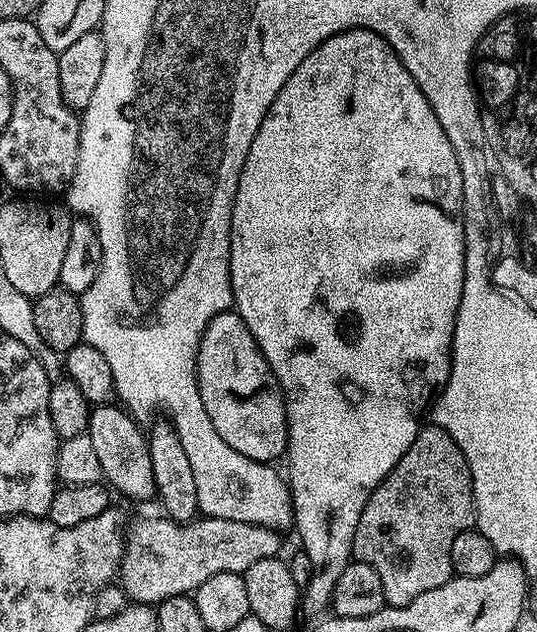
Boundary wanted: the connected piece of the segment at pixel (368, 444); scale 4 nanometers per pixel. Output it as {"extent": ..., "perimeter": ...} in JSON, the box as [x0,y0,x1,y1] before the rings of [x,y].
{"extent":[230,27,466,616],"perimeter":[[[353,27],[328,37],[328,41],[324,41],[316,49],[312,49],[312,53],[308,53],[308,57],[304,57],[304,61],[300,61],[300,65],[296,65],[296,73],[292,73],[292,77],[288,77],[288,81],[284,81],[284,89],[280,89],[280,93],[276,97],[276,101],[272,101],[270,112],[264,117],[260,129],[256,129],[252,149],[248,149],[244,169],[240,173],[240,185],[236,189],[234,208],[232,209],[232,225],[230,226],[230,284],[234,294],[233,310],[237,311],[238,316],[244,321],[244,325],[248,325],[252,337],[256,337],[256,345],[260,345],[272,373],[278,378],[278,384],[282,386],[282,398],[286,400],[286,454],[284,456],[286,467],[284,466],[284,471],[290,485],[290,500],[294,503],[292,527],[295,532],[298,530],[298,539],[302,542],[299,543],[300,550],[308,557],[308,561],[312,561],[310,584],[300,595],[300,607],[303,612],[307,611],[310,615],[319,614],[318,616],[321,616],[323,614],[321,611],[325,607],[327,610],[333,604],[336,581],[340,581],[340,573],[344,573],[346,566],[352,562],[356,525],[360,525],[360,513],[364,513],[364,505],[368,505],[368,497],[372,497],[372,493],[380,485],[380,481],[384,481],[384,477],[388,477],[388,473],[392,473],[392,469],[398,464],[400,457],[404,457],[404,453],[408,453],[412,441],[418,436],[420,424],[423,422],[423,420],[421,421],[422,414],[425,411],[427,414],[432,400],[446,386],[450,376],[450,346],[454,336],[454,318],[460,309],[460,297],[464,289],[465,253],[466,238],[462,220],[460,161],[456,161],[456,149],[452,149],[452,144],[448,142],[448,136],[445,135],[444,128],[441,127],[428,97],[424,97],[420,85],[416,85],[412,73],[408,73],[408,69],[404,69],[400,57],[396,57],[396,53],[390,48],[388,41],[384,41],[384,37],[380,37],[374,31],[369,31],[366,27]]]}

